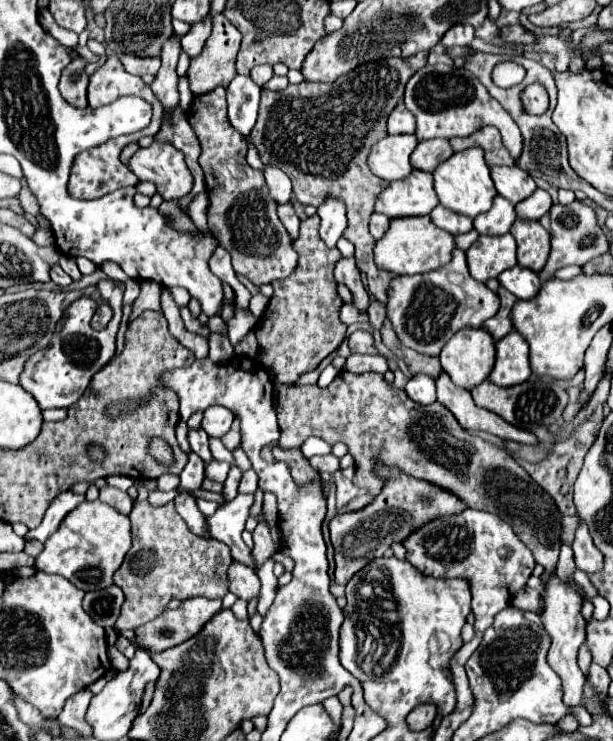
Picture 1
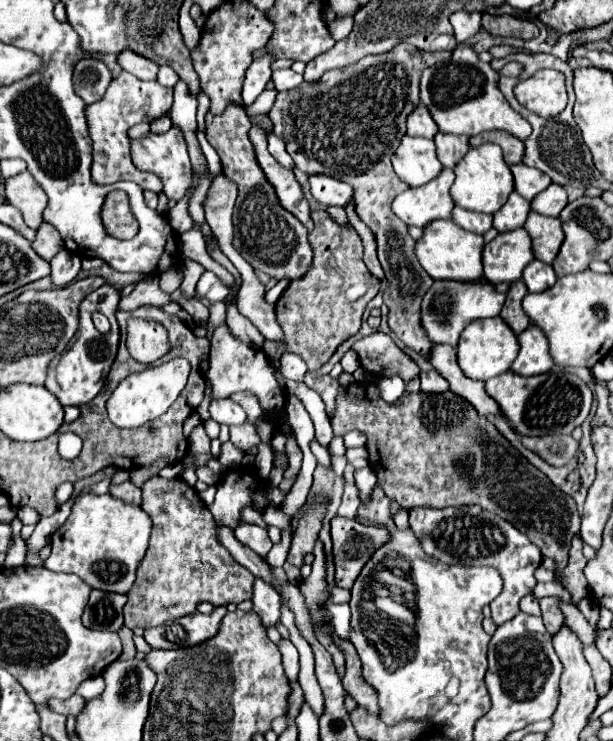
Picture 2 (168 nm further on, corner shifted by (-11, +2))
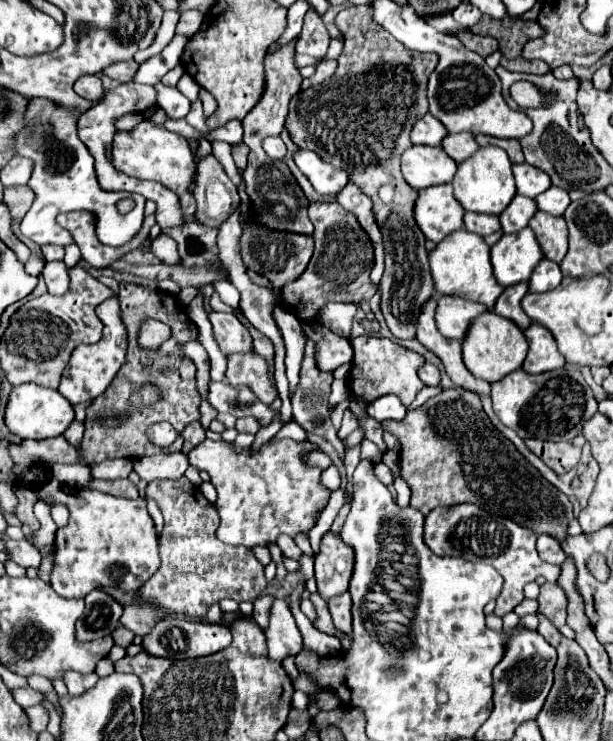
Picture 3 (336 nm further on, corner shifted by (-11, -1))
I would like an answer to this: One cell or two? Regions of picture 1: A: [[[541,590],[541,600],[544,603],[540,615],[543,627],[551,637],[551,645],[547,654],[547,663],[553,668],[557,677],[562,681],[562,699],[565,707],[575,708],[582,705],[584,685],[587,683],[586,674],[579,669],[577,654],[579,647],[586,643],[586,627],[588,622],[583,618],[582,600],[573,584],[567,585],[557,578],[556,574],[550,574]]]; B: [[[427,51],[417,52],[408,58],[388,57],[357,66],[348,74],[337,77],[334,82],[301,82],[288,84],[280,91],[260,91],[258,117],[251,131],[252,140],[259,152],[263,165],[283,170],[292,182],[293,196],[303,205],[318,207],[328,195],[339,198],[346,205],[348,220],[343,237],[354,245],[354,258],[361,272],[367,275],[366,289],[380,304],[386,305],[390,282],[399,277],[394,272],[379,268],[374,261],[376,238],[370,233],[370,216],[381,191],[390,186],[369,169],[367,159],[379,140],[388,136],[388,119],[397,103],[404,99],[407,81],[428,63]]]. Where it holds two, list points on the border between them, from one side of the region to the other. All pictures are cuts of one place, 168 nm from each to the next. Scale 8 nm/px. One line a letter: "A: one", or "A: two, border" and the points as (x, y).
A: one
B: one

